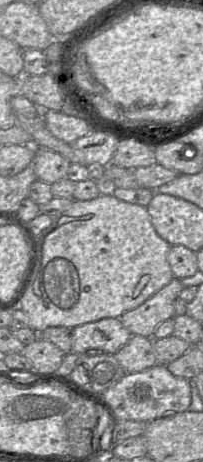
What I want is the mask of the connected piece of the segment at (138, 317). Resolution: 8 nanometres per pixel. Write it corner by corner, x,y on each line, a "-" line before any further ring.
178,278
147,299
137,308
124,313
120,320
132,335
153,338
157,327
169,318
174,318
175,301
185,286

